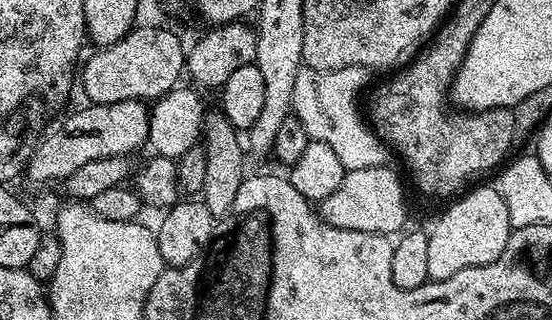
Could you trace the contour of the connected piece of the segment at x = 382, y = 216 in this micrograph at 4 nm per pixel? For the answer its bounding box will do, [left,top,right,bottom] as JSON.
[319,164,408,237]

